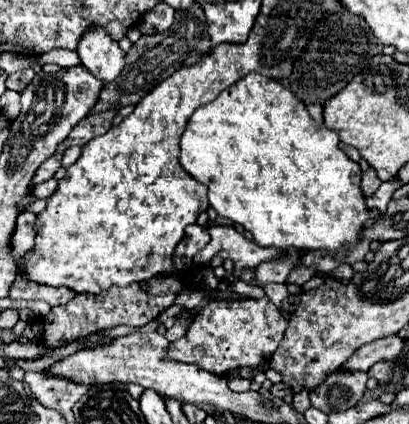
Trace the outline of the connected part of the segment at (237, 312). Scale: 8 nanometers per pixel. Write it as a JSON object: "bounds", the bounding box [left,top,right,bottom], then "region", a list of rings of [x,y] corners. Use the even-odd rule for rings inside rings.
{"bounds":[168,296,288,376],"region":[[[266,296],[234,302],[214,300],[194,318],[188,332],[168,346],[168,356],[176,362],[196,364],[216,376],[228,376],[236,368],[268,362],[276,352],[286,326],[288,320]]]}

